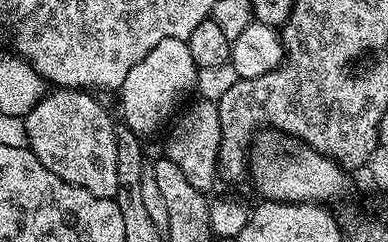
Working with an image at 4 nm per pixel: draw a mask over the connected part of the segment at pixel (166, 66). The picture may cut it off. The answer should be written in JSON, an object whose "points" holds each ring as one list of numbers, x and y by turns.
{"points":[[184,39,161,40,161,44,157,44,157,48,149,48,148,54,138,64,133,64,129,76,125,76,118,95,123,105,122,121,140,136,155,134,159,129,162,131,184,105,183,97,196,89,199,72]]}

